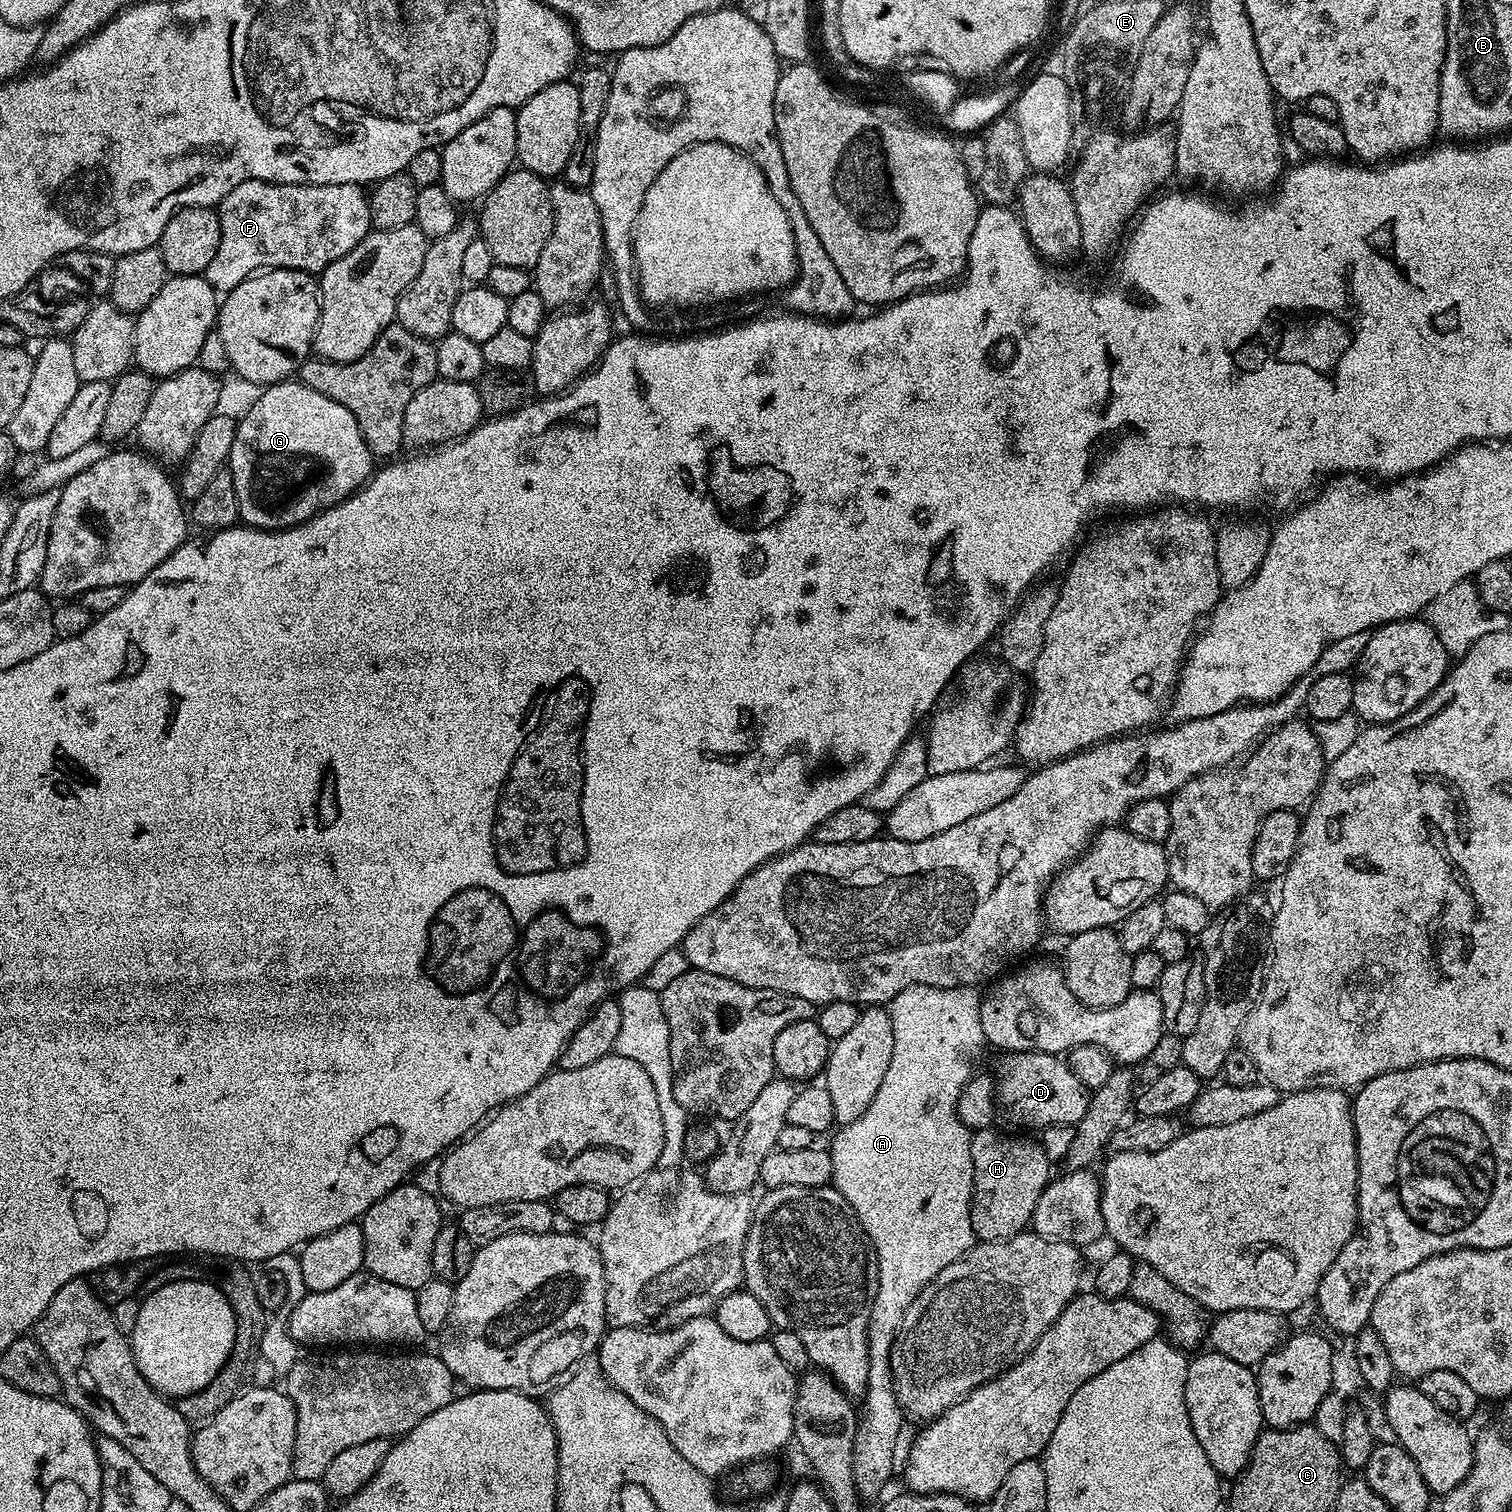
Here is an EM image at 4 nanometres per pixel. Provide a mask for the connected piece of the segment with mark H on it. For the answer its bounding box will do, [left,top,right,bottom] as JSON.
[970,1127,1052,1243]

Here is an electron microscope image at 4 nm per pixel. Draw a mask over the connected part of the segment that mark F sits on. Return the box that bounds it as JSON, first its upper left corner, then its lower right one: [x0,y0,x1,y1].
[202,180,373,294]

